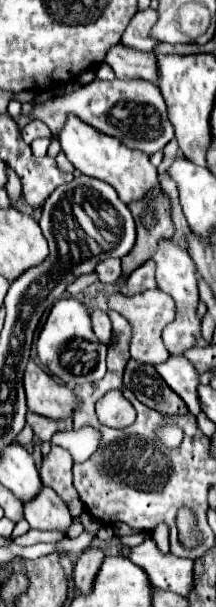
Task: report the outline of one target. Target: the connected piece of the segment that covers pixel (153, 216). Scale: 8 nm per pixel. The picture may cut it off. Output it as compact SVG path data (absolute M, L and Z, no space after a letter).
M161 186L149 190L145 198L131 202L129 210L137 224L137 242L133 250L125 258L121 258L123 278L153 256L157 242L161 238L171 238L175 234L175 224L171 218L171 202L169 196L161 190Z

